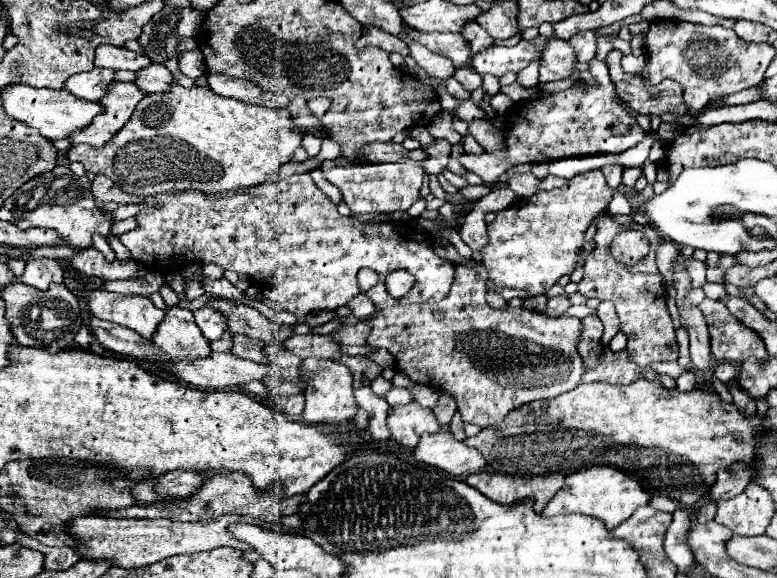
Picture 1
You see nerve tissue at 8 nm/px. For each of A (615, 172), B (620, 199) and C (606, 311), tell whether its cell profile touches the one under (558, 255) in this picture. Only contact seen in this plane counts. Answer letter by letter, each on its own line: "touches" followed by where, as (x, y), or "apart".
A: touches (605, 180)
B: touches (609, 201)
C: apart

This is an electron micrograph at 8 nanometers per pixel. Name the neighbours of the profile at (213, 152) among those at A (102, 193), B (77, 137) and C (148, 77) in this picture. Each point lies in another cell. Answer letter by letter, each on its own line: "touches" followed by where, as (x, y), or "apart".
A: touches (118, 186)
B: touches (115, 133)
C: touches (160, 91)

